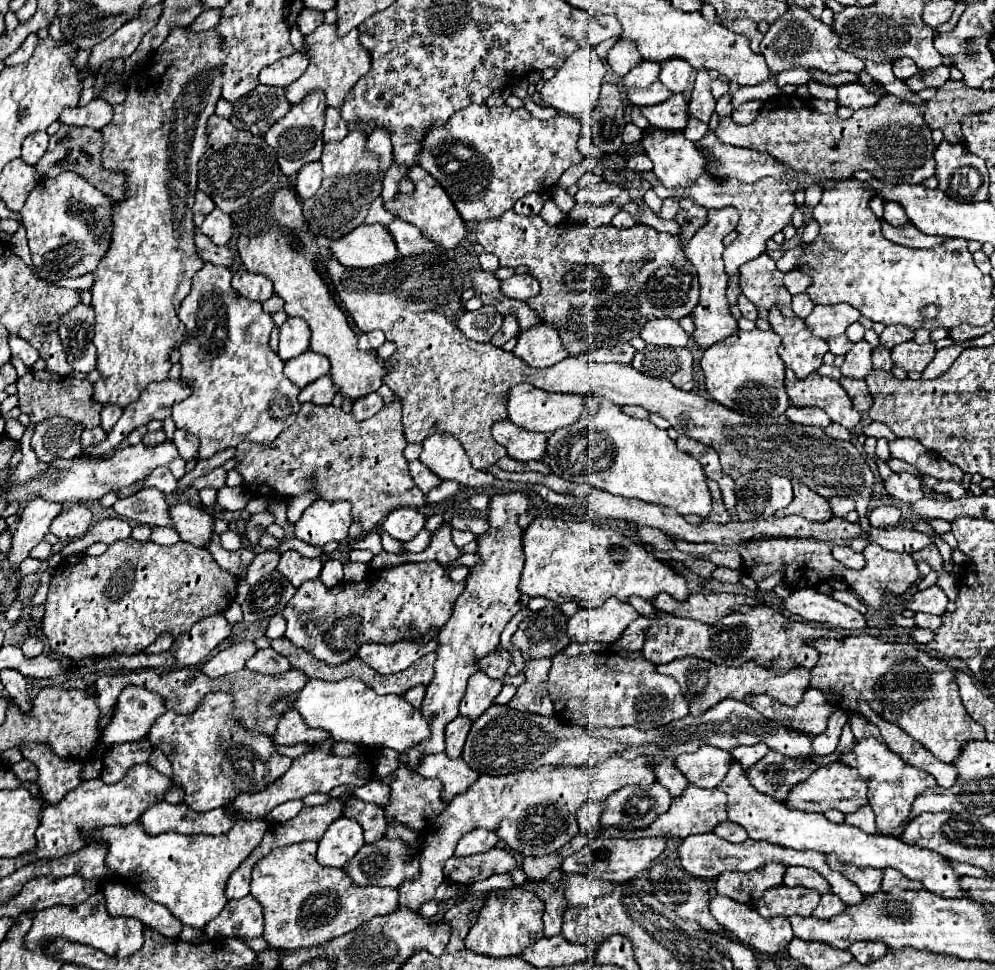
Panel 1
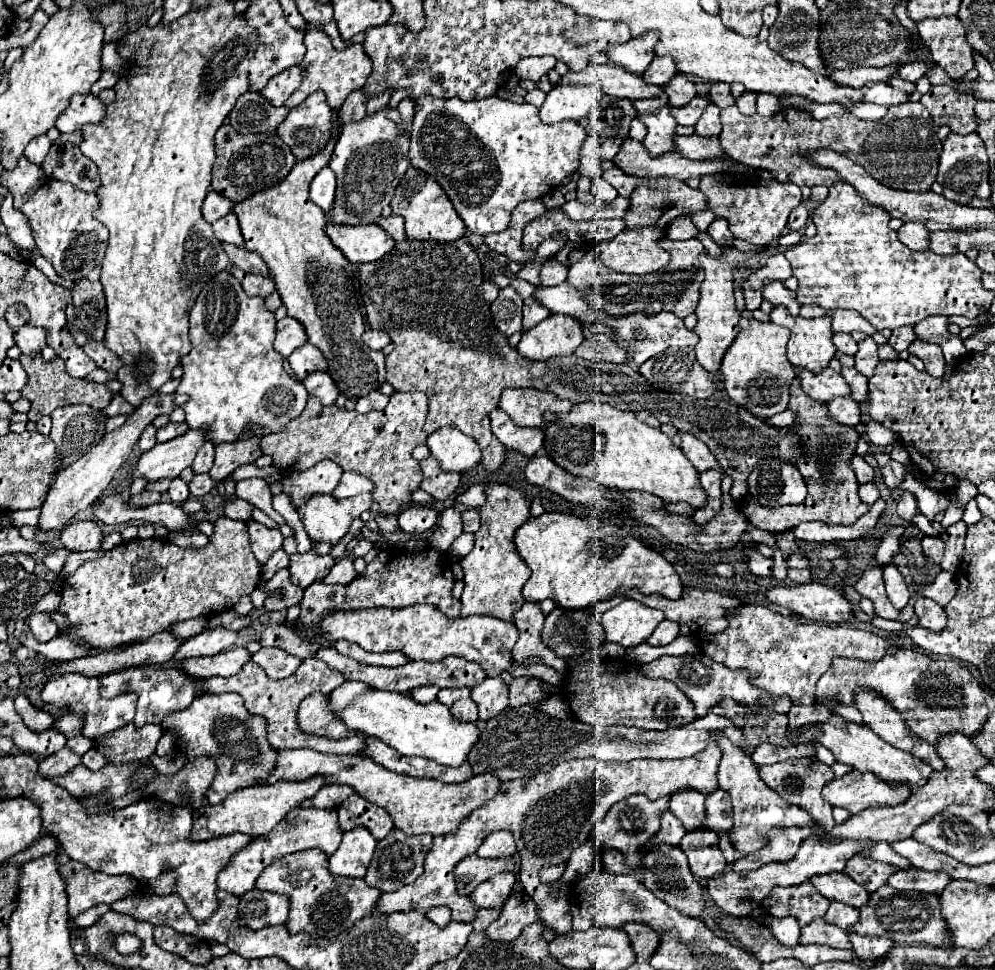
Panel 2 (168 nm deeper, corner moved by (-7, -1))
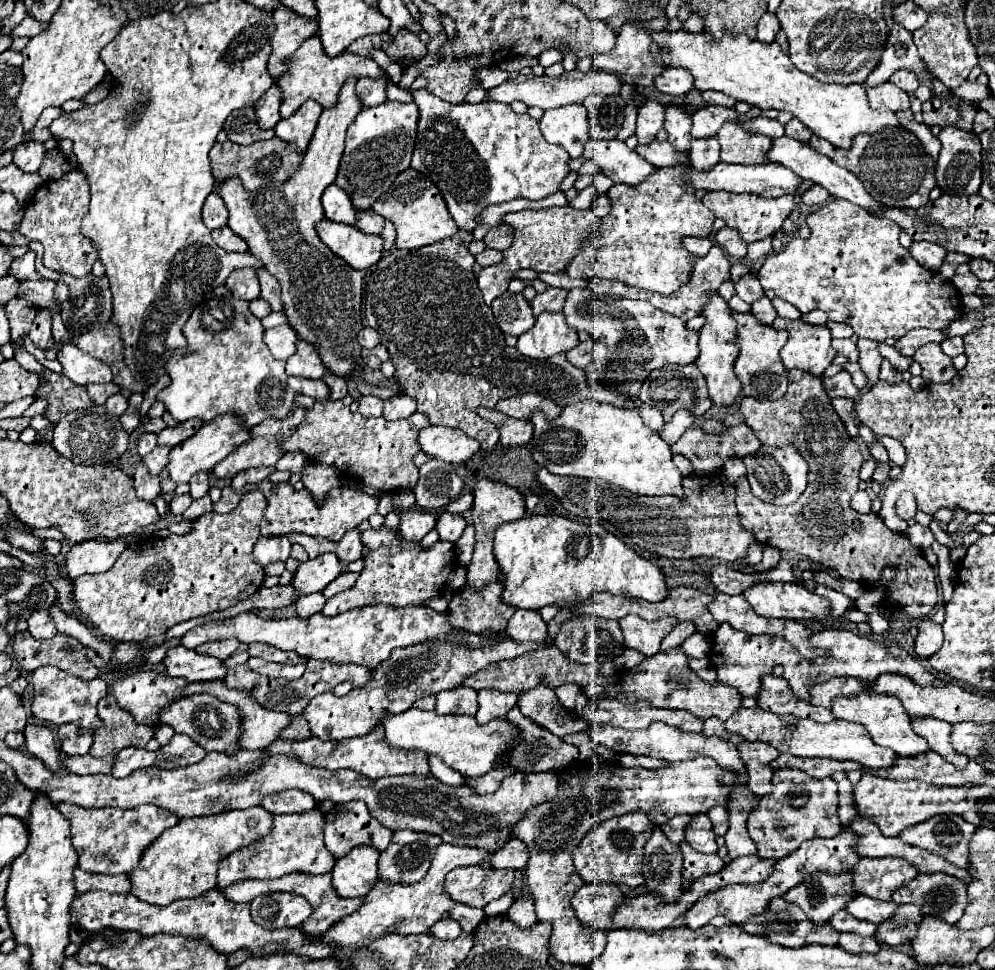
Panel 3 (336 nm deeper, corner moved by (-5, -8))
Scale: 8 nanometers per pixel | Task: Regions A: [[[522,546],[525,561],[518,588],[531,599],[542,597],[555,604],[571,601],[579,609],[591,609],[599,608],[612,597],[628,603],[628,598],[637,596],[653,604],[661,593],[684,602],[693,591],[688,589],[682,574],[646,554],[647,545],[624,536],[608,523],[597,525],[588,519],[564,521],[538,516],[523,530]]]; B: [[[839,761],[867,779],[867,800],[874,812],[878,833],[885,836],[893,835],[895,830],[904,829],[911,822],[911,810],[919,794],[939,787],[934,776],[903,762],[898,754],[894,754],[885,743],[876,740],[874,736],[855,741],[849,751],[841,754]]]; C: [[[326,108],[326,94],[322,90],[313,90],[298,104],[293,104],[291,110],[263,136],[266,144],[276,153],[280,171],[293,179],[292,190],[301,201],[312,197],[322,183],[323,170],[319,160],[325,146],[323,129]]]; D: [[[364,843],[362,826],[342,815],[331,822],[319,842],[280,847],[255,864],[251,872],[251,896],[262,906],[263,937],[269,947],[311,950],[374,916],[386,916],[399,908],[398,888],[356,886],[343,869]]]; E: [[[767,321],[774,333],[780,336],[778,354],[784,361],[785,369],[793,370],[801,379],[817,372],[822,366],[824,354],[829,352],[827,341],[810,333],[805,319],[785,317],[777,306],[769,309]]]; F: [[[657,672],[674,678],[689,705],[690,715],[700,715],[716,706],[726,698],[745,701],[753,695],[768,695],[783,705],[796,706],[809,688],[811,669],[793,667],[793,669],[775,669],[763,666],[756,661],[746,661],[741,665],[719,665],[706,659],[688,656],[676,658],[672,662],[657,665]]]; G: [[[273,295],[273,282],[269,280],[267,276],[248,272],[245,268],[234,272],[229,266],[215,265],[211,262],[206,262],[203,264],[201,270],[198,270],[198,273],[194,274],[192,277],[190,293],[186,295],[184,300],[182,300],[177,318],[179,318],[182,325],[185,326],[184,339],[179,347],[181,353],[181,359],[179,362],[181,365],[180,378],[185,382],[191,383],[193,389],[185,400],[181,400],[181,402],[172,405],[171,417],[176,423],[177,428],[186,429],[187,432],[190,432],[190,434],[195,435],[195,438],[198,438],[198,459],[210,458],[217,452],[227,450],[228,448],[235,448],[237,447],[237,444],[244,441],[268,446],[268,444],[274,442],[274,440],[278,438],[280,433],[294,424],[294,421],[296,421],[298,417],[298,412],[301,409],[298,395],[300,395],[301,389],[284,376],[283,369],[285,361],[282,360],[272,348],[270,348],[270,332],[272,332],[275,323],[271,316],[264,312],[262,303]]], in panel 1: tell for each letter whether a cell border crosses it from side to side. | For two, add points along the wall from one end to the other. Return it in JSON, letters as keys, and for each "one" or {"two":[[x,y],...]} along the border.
{"A":"one","B":"one","C":{"two":[[318,161],[307,161],[295,173],[293,178]]},"D":{"two":[[317,842],[316,859],[324,866],[342,868]]},"E":"one","F":"one","G":{"two":[[234,272],[230,280],[231,285],[244,297],[261,303]]}}

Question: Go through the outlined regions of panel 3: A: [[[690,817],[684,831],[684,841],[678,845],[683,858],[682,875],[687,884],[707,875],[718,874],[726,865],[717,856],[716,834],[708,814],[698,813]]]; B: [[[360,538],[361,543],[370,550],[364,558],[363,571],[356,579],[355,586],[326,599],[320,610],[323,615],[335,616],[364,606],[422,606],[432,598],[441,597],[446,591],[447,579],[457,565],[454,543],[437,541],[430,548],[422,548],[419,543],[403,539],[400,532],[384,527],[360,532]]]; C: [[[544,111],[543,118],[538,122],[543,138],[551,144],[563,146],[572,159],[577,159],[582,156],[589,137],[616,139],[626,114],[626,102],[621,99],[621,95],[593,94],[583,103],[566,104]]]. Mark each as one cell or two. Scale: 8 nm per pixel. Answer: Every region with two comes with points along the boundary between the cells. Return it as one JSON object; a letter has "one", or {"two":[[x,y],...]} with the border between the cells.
{"A":{"two":[[684,841],[699,851],[715,853]]},"B":"one","C":{"two":[[582,103],[586,108],[590,136]]}}

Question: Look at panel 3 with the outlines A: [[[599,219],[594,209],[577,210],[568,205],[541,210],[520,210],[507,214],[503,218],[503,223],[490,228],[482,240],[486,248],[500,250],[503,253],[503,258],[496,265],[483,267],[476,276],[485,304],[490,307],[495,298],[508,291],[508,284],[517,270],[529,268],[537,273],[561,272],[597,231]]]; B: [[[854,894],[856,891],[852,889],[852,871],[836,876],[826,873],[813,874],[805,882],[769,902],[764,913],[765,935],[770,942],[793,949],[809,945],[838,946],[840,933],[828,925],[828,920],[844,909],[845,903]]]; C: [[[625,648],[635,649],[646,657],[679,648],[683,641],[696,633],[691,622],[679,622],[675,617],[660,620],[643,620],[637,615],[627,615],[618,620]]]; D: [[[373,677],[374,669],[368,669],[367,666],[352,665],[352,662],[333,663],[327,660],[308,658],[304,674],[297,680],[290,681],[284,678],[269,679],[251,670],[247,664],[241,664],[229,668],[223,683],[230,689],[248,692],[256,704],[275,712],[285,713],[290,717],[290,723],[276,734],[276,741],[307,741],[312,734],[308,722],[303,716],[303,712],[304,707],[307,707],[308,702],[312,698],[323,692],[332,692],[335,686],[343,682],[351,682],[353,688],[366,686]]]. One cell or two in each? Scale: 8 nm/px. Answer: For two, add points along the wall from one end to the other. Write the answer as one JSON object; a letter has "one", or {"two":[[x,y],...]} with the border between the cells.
{"A":{"two":[[503,223],[506,222],[513,229],[513,233],[512,241],[502,252]]},"B":{"two":[[779,897],[789,904],[795,904],[816,925],[827,923]]},"C":{"two":[[679,622],[662,639],[659,644],[660,650]]},"D":"one"}

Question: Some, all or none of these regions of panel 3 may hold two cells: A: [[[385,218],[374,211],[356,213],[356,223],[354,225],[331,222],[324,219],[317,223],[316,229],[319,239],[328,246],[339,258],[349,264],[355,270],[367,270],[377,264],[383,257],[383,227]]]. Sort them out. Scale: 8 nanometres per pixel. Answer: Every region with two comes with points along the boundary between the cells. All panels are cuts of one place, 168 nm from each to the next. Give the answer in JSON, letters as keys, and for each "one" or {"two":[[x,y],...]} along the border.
{"A":{"two":[[355,223],[362,231],[379,235]]}}

